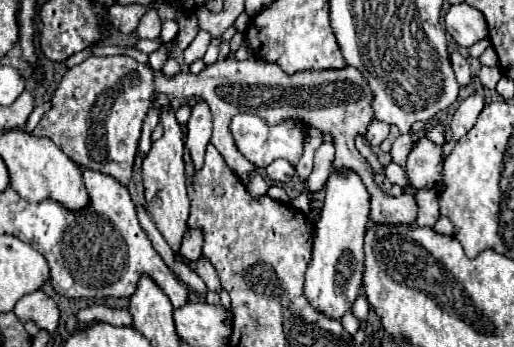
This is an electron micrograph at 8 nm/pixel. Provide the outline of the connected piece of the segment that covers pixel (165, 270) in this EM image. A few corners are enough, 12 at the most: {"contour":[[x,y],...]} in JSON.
{"contour":[[80,166],[90,196],[46,252],[68,298],[188,288],[138,224],[128,188]]}

